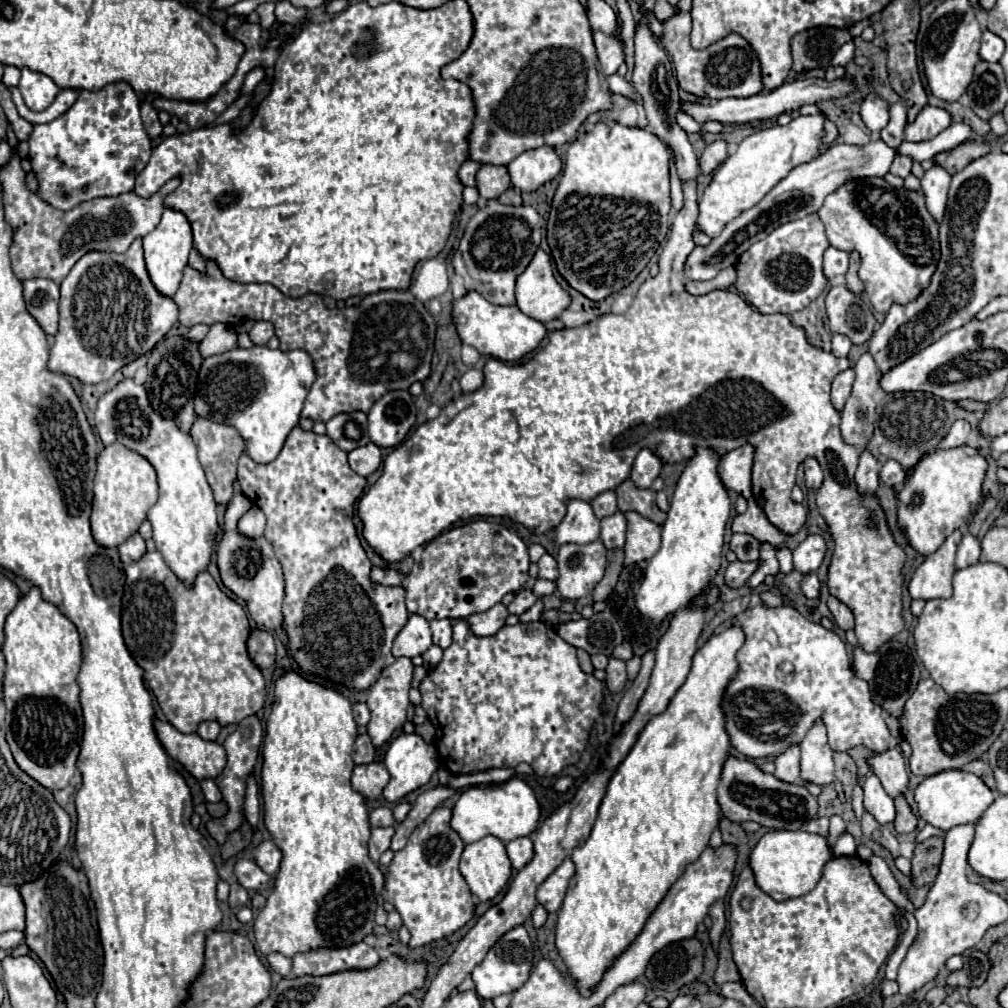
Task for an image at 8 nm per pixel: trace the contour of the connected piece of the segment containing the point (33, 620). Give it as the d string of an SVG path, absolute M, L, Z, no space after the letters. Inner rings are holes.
M32 588L16 608L6 618L4 628L4 646L2 652L6 656L6 674L4 674L4 702L6 702L6 742L10 744L12 756L16 764L32 776L36 782L40 782L48 790L62 790L70 784L74 772L76 772L76 758L80 752L82 732L84 732L84 718L80 708L80 688L76 684L76 676L82 664L82 652L80 652L80 636L76 626L58 612L56 606L46 602L40 596L38 588Z

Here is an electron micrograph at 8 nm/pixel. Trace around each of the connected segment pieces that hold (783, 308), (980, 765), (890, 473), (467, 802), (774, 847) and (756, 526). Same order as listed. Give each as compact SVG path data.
M816 214L786 222L770 232L762 242L750 246L750 250L746 250L738 258L738 278L734 286L762 314L792 314L796 310L802 310L812 300L816 300L828 284L828 278L822 272L822 254L828 246L828 238L826 234L822 234L822 222Z
M984 760L968 762L966 766L962 766L962 770L966 770L966 772L972 772L972 774L980 776L980 778L986 782L986 786L988 786L990 790L994 790L994 788L996 788L996 784L994 784L994 774L992 774L990 766L988 766Z
M894 460L884 462L884 466L882 466L882 470L880 470L880 480L882 480L884 484L892 486L892 488L902 486L904 480L906 480L906 476L908 476L908 472L902 470L902 466L898 466L898 462L894 462Z
M510 778L502 784L472 786L462 792L452 812L452 828L466 844L478 842L488 834L500 838L502 842L510 842L520 836L530 836L540 822L540 804L532 788L520 778Z
M772 830L762 836L756 848L750 852L750 866L756 876L756 884L774 900L788 900L808 894L822 878L826 862L834 858L834 852L826 836L810 834L804 830Z
M754 498L748 500L748 510L732 520L732 532L750 534L760 542L770 542L774 548L782 548L786 538L786 534L782 534L776 526L768 522L764 510L756 504Z

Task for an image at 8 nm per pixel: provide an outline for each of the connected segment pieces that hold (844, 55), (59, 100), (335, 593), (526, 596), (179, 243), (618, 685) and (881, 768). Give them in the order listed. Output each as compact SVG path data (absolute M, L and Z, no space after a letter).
M850 40L850 42L846 42L840 50L838 50L838 54L834 56L834 60L832 60L832 64L834 66L846 66L846 62L848 60L852 60L852 54L854 54L854 40Z
M12 86L12 88L8 88L10 90L10 94L12 94L12 100L14 100L14 104L16 104L16 108L18 108L18 114L22 116L22 118L26 118L28 122L32 122L32 124L44 124L44 122L52 122L54 118L58 118L60 114L64 114L74 102L76 102L76 98L78 98L78 92L76 90L60 90L60 94L56 96L56 100L46 108L46 110L42 110L42 112L32 112L32 110L28 110L26 108L26 104L24 104L24 100L22 100L22 96L20 96L20 90L16 88L16 86Z
M296 426L274 462L258 464L242 454L238 460L238 482L252 504L266 514L268 524L264 538L274 546L276 558L284 570L286 596L282 604L282 628L290 640L292 658L304 674L358 692L368 690L378 680L378 674L396 660L390 652L392 642L402 626L406 626L408 616L404 586L382 586L370 580L372 562L360 544L352 520L354 504L364 494L366 478L350 468L346 452L342 452L328 436L304 432Z
M520 590L520 592L516 594L516 598L512 600L512 604L508 606L508 612L520 616L520 614L526 612L534 602L536 602L536 596L532 594L532 590Z
M166 208L160 224L150 234L144 236L146 268L148 268L148 274L160 294L164 294L164 296L176 294L176 290L180 286L180 276L184 272L184 266L188 264L190 248L192 248L192 228L190 228L188 218L180 210Z
M610 658L610 664L606 668L606 688L610 694L616 694L624 690L626 684L626 664L622 660Z
M896 748L886 750L884 754L874 754L870 758L872 770L874 774L880 778L884 790L896 798L896 796L904 796L908 792L908 770L906 770L906 762L902 752L898 752Z

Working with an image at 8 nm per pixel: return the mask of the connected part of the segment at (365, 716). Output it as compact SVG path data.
M354 704L352 706L352 712L354 712L354 722L358 726L366 726L368 720L370 720L370 710L366 704Z

